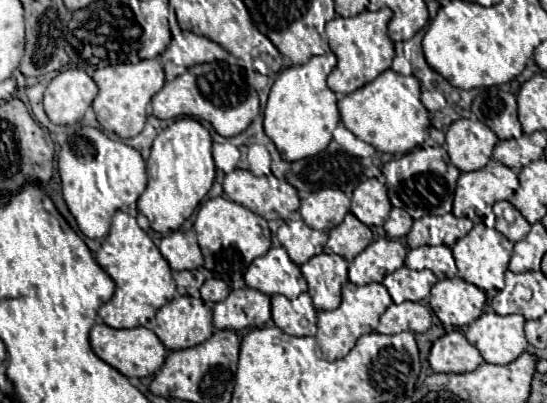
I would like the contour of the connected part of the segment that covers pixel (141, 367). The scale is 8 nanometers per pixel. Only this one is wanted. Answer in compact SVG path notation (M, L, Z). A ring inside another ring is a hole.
M97 323L91 329L91 347L93 351L111 367L121 371L125 377L147 377L153 375L165 361L167 349L157 339L157 335L151 329L145 327L133 327L133 329L113 329L105 323Z

